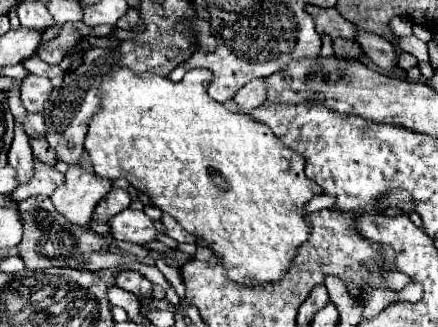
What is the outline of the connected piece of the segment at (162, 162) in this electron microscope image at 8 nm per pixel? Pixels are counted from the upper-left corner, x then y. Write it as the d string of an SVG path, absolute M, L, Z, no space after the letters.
M120 68L110 72L110 76L104 78L102 82L102 108L98 110L98 114L90 120L88 124L88 136L86 136L86 150L92 158L94 164L94 172L98 176L104 178L126 178L134 188L142 190L144 194L148 194L152 198L152 202L162 210L168 212L170 216L174 216L182 228L186 228L190 234L198 236L198 240L204 240L204 244L208 244L216 254L222 256L222 264L228 270L228 276L234 282L240 284L248 284L248 282L278 282L284 274L284 270L288 268L290 260L296 254L296 248L306 242L308 238L308 226L304 222L304 214L302 214L302 206L316 194L322 194L322 190L318 188L318 184L314 184L314 180L306 178L304 174L304 160L300 156L300 152L294 152L292 148L286 148L282 144L282 140L278 140L278 136L274 136L274 132L266 126L260 124L256 120L252 120L252 116L248 114L234 114L228 112L222 104L218 104L216 100L212 100L206 92L204 82L210 82L212 76L206 70L190 70L184 74L184 78L180 82L172 82L166 76L156 76L156 74L134 74L128 68Z

